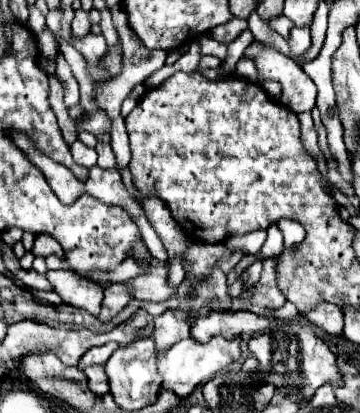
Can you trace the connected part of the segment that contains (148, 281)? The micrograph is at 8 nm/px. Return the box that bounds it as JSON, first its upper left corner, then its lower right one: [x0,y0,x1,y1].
[129,263,175,301]

